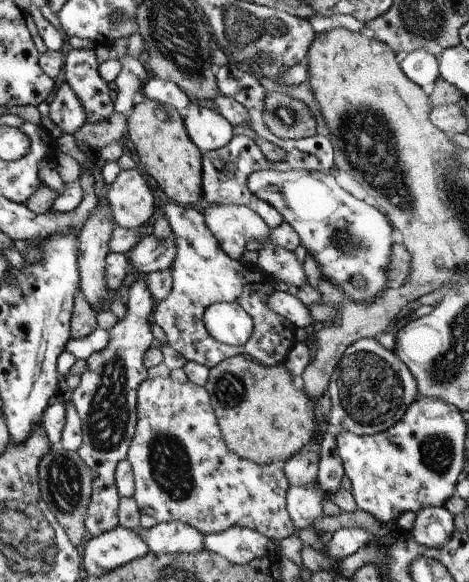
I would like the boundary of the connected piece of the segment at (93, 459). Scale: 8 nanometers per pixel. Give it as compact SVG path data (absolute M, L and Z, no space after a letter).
M137 277L122 294L126 312L108 328L108 344L86 358L86 370L80 375L78 387L70 394L78 418L80 418L81 446L78 457L88 466L92 477L92 490L83 526L92 537L112 530L118 525L118 492L114 470L120 460L126 459L136 422L136 390L147 380L142 364L144 352L151 347L153 337L149 328L153 312L152 296L144 284L144 277Z

